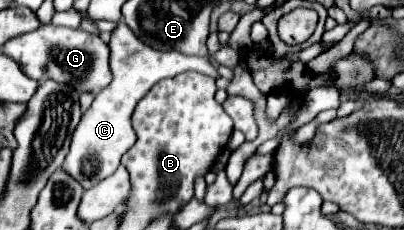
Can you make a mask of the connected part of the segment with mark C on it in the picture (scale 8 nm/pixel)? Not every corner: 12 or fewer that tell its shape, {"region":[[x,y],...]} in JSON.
{"region":[[125,22],[113,80],[83,114],[63,168],[87,190],[135,144],[135,104],[211,58],[155,50]]}

